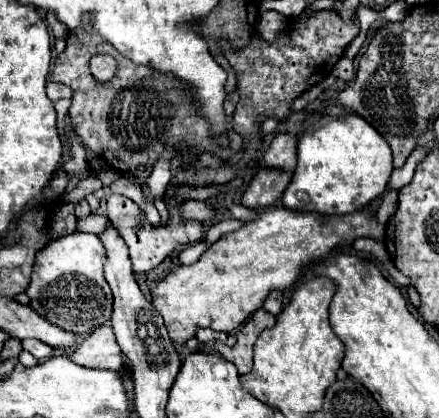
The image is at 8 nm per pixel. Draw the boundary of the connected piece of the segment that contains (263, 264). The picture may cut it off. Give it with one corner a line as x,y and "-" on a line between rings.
267,209
259,219
245,223
239,231
223,235
197,263
177,265
169,271
151,291
151,303
161,313
175,345
185,345
201,327
231,333
263,307
271,289
289,287
305,263
327,255
341,239
383,239
383,235
385,227
367,211
355,211
345,217
321,217
317,213

